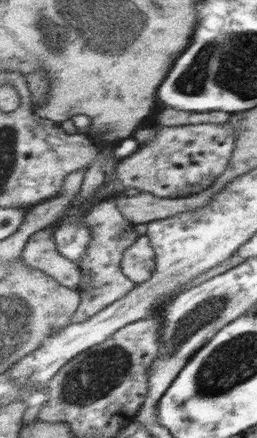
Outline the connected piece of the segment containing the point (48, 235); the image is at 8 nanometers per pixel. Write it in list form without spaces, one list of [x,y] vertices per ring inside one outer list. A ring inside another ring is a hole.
[[[59,225],[40,230],[29,241],[24,251],[24,259],[32,266],[47,272],[58,281],[83,280],[83,271],[79,262],[63,256],[58,248],[56,232]],[[73,264],[73,268],[69,266]]]

